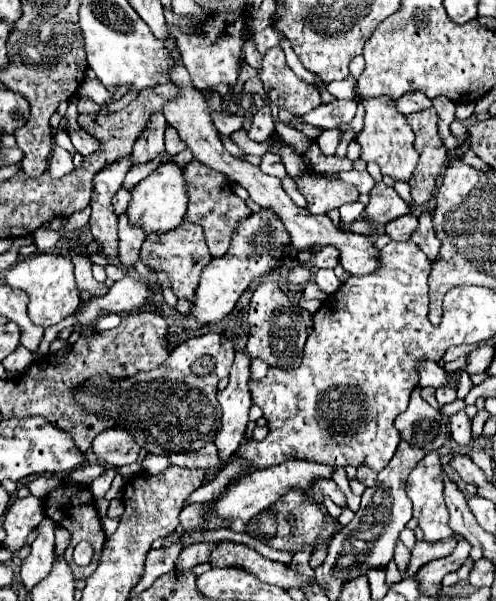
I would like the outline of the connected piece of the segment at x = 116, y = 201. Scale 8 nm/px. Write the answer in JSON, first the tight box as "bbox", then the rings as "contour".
{"bbox":[113,188,131,214],"contour":[[[121,188],[121,190],[113,196],[113,208],[115,208],[115,212],[117,212],[117,214],[123,214],[123,212],[127,210],[127,206],[129,206],[129,200],[131,200],[129,190]]]}

